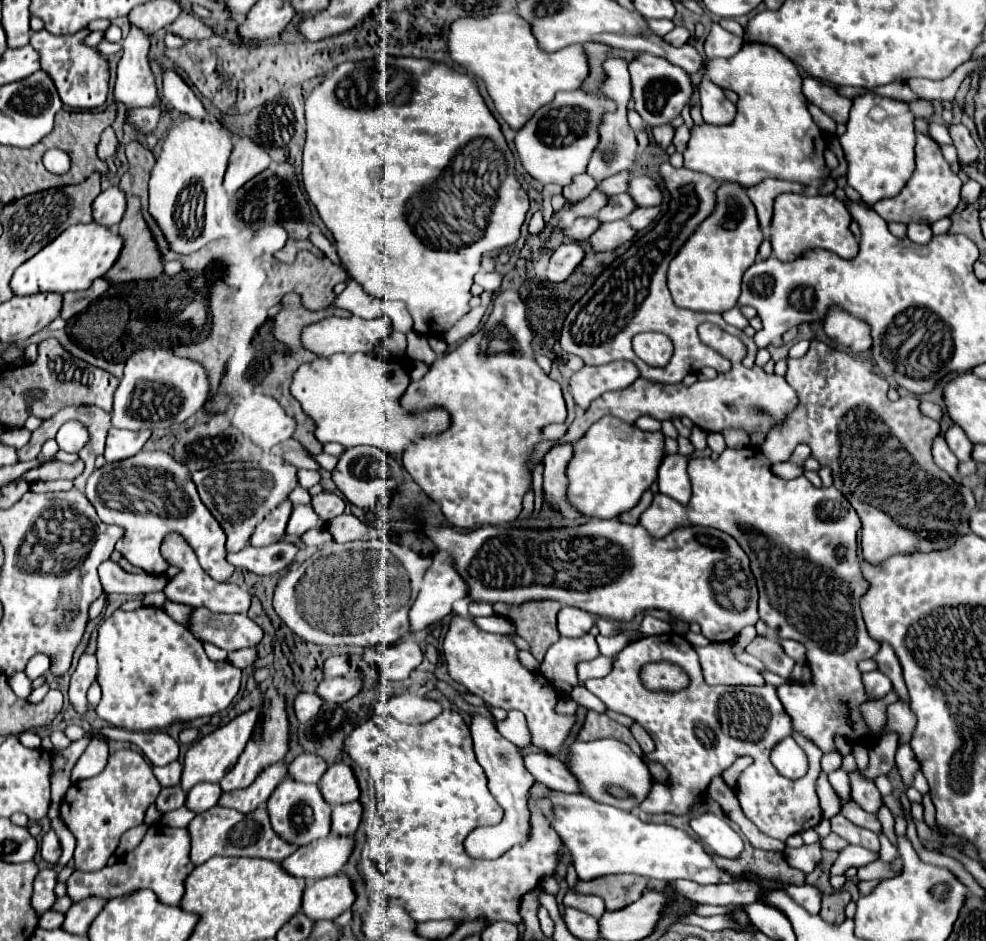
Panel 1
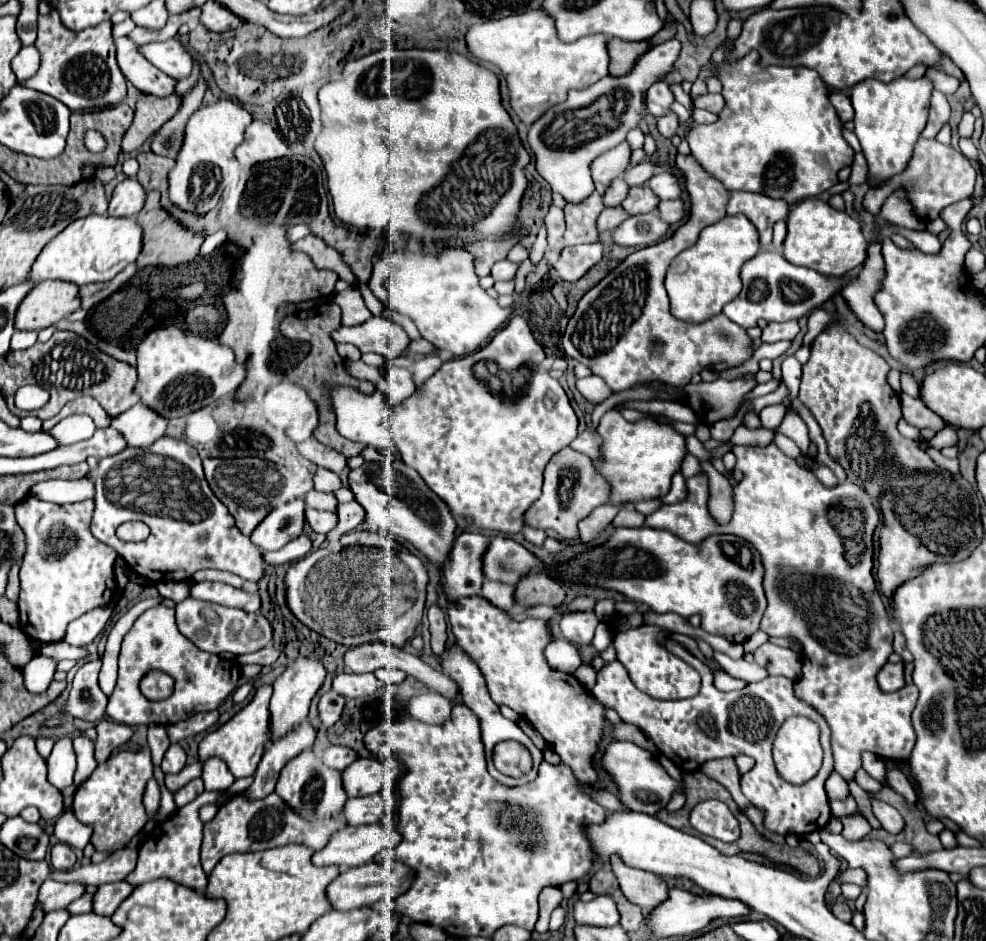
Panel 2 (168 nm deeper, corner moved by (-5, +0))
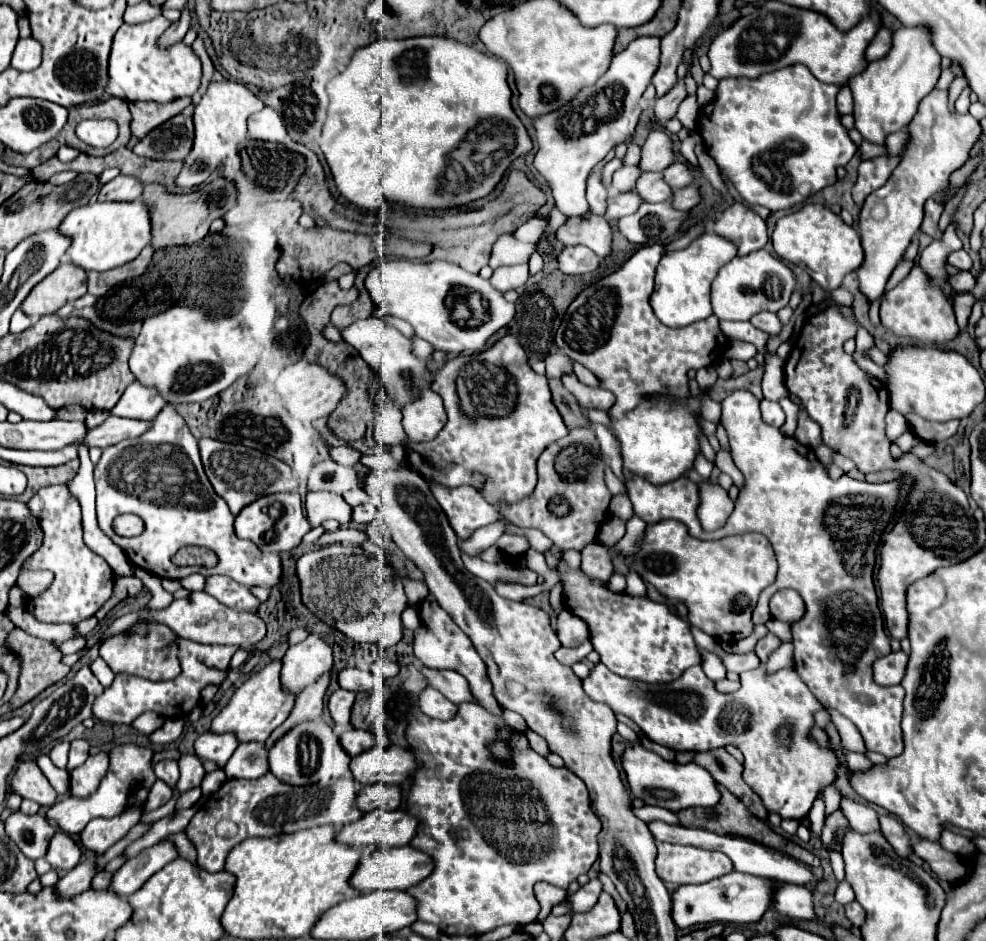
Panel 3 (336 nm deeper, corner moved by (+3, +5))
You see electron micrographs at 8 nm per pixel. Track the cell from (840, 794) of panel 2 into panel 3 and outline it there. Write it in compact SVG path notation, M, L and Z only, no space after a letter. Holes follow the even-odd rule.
M830 784L828 788L824 788L824 792L822 792L822 798L824 798L824 802L826 802L826 816L830 814L830 812L834 812L834 810L838 810L840 808L840 800L842 800L842 792L834 786L834 784Z

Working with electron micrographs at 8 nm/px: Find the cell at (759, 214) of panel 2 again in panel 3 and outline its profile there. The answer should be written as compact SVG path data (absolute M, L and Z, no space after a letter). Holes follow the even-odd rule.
M736 200L714 222L714 232L732 240L738 246L738 256L760 250L768 242L766 222L752 208Z

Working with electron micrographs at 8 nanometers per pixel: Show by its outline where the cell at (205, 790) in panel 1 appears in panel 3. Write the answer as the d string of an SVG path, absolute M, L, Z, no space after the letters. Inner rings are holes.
M212 732L202 734L196 742L196 756L202 760L212 760L216 762L220 768L226 766L228 758L232 756L232 752L238 748L238 742L234 740L234 736L226 734L226 736L216 736Z

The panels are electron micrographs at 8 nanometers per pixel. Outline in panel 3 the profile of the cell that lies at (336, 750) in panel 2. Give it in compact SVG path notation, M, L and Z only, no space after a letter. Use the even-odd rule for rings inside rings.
M378 728L376 732L362 732L362 730L348 730L344 734L338 736L342 750L348 756L358 756L364 750L370 750L374 746L388 746L388 738L384 734L382 728Z

